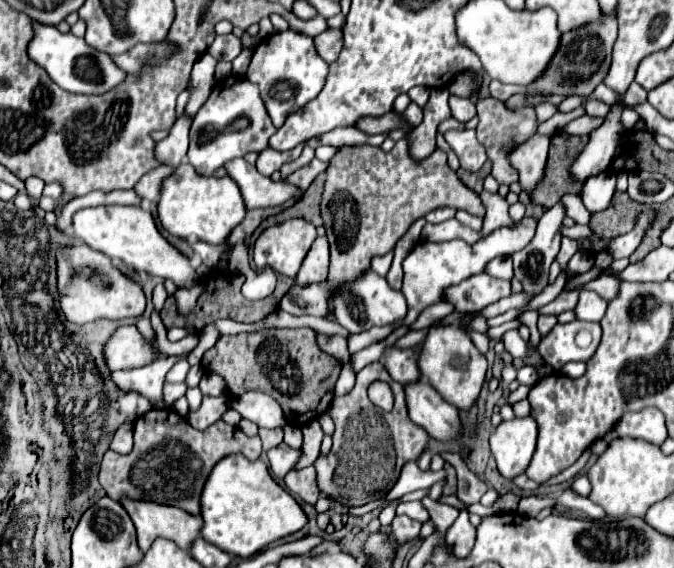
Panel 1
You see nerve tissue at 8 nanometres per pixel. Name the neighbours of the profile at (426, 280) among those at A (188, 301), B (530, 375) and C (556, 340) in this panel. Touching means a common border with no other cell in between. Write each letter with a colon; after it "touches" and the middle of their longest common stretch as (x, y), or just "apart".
A: apart
B: apart
C: apart

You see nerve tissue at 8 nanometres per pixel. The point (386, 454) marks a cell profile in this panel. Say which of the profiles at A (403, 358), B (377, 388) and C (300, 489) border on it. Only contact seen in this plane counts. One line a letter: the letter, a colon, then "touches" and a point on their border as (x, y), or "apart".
A: touches (390, 374)
B: touches (377, 405)
C: touches (316, 479)

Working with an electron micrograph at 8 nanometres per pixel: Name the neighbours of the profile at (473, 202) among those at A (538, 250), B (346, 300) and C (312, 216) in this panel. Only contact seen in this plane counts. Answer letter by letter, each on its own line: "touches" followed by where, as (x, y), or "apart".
A: apart
B: touches (350, 282)
C: touches (321, 200)

